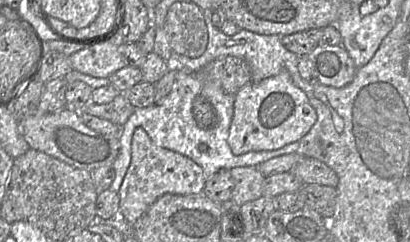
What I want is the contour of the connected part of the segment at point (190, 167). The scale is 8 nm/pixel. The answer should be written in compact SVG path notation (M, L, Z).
M136 128L131 143L131 162L118 191L118 217L132 225L162 195L201 194L205 183L203 169L193 160L155 145L144 129Z

